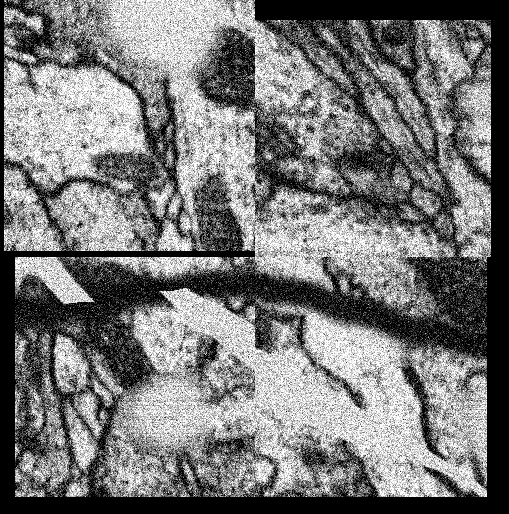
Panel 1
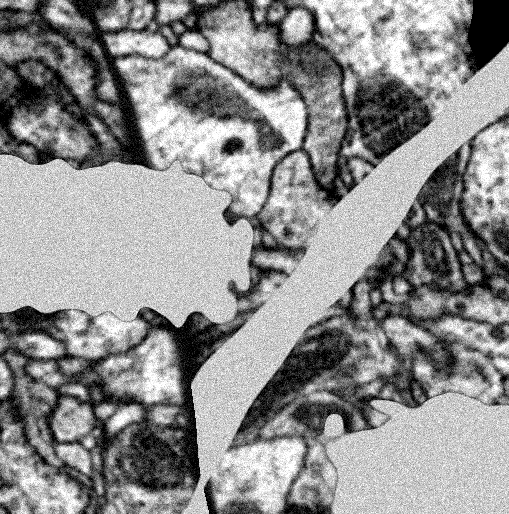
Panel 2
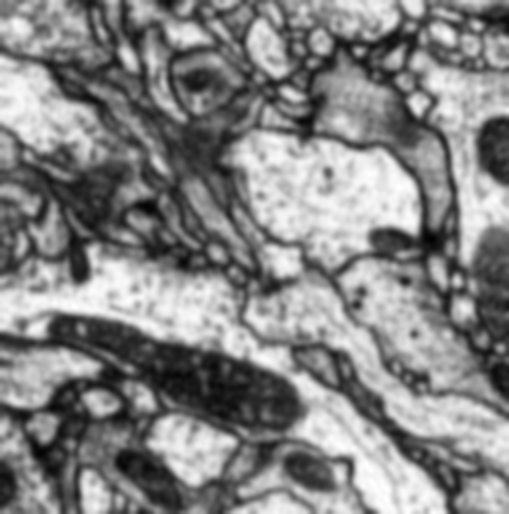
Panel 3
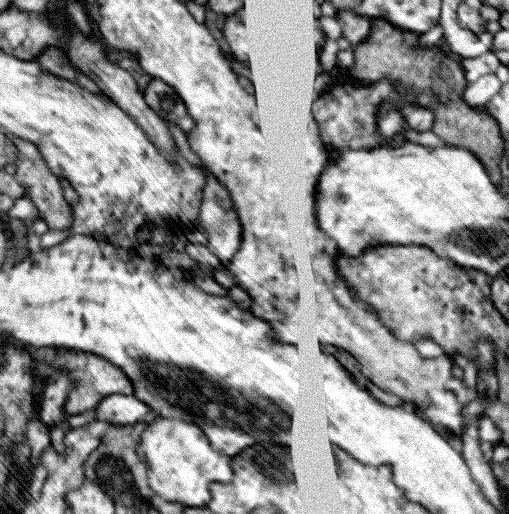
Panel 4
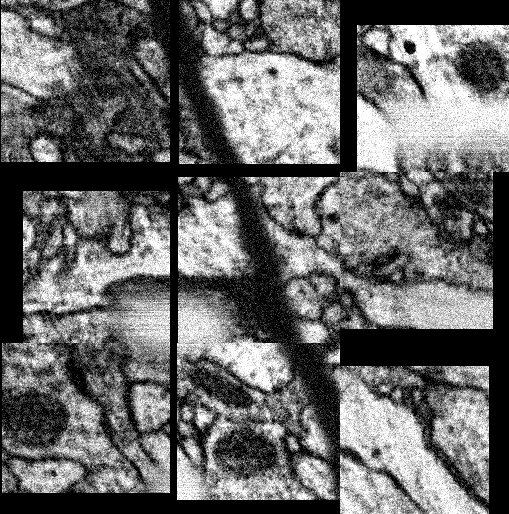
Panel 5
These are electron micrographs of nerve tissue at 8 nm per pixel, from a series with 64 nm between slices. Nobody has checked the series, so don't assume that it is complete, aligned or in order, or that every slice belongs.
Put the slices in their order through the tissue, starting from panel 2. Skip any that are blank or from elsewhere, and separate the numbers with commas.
2, 5, 3, 1, 4

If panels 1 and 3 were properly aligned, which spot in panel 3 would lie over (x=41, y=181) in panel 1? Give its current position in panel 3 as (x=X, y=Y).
(x=323, y=255)

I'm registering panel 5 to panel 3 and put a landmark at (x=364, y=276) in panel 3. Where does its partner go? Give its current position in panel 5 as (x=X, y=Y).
(x=333, y=202)

